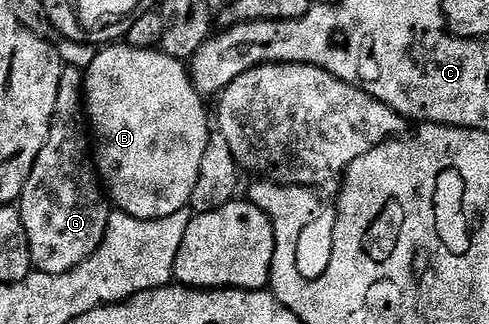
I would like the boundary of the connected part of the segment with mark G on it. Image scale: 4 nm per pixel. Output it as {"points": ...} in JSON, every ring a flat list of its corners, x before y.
{"points":[[65,67,62,82,58,82,58,102,54,102,52,125,20,195,18,211,37,272,66,274,86,262,86,258,102,246,113,209,90,151,90,124,86,119,81,69]]}

